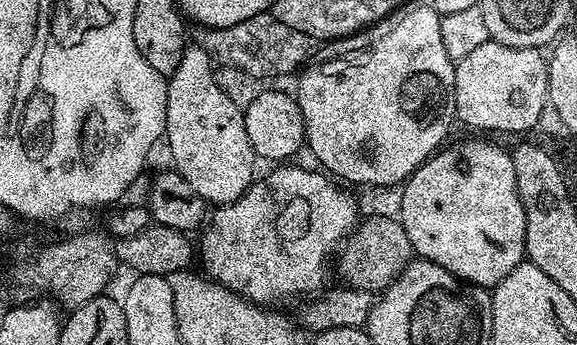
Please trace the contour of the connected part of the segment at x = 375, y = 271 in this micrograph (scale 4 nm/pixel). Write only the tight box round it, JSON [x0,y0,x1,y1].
[335,216,414,294]

